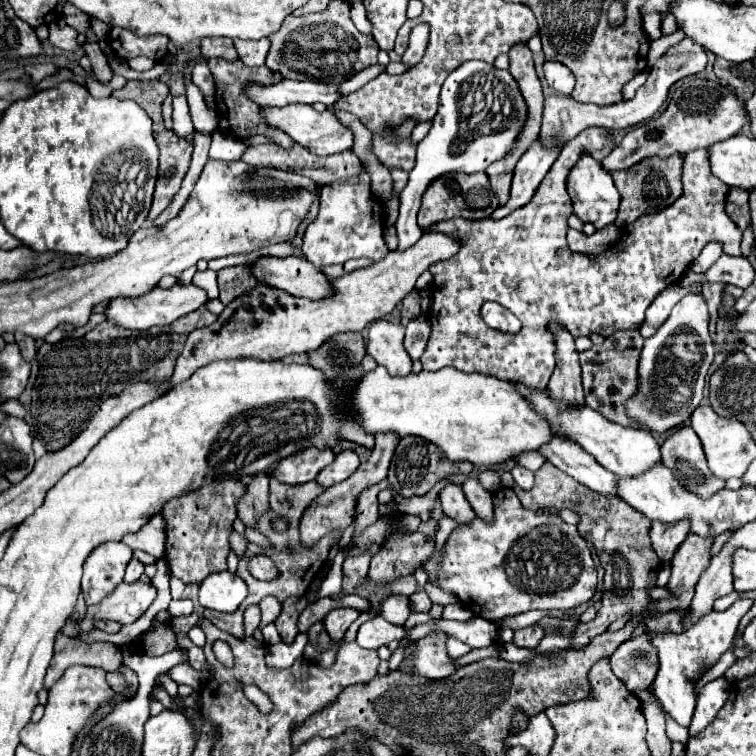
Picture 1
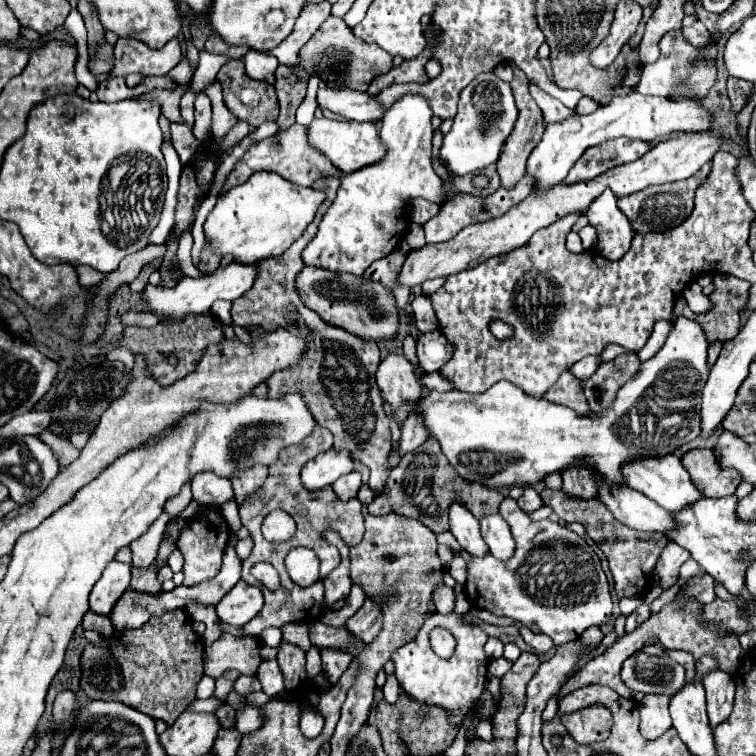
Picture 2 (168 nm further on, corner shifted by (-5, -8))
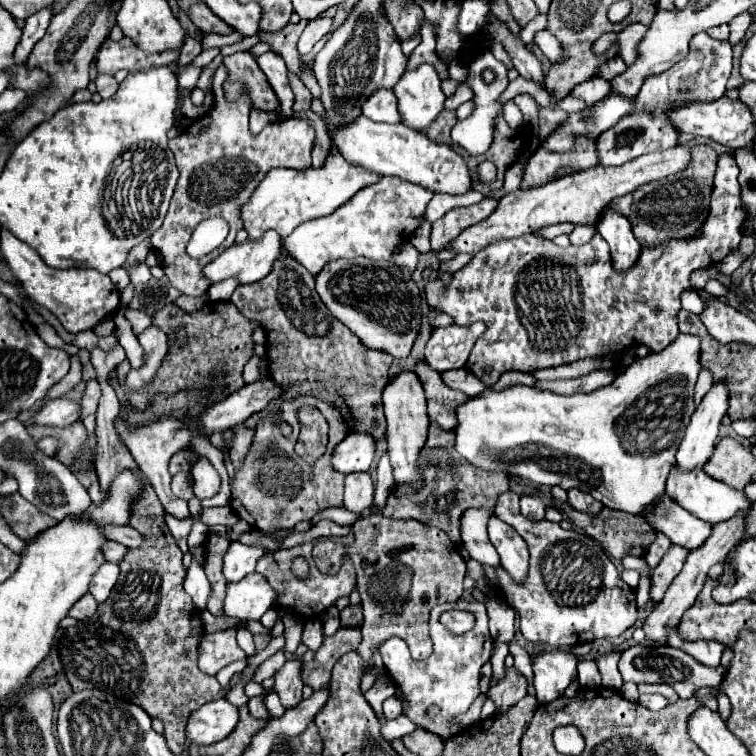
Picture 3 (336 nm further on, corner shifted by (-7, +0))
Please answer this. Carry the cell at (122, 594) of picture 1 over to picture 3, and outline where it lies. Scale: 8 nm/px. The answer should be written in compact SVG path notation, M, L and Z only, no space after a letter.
M232 542L223 558L223 574L228 582L238 582L256 570L256 562L266 554L264 546Z

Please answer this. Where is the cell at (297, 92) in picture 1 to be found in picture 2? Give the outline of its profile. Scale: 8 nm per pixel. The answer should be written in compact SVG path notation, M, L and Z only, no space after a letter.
M322 86L318 88L316 104L322 110L330 110L356 122L380 122L384 116L384 108L374 100L374 96L358 90L336 90Z

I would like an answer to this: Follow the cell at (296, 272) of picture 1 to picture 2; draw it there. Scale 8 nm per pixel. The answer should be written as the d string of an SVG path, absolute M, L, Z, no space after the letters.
M304 266L302 272L296 276L296 292L302 296L302 302L310 310L320 314L322 320L350 330L364 340L394 338L398 332L400 312L396 308L394 296L388 292L388 288L368 278Z

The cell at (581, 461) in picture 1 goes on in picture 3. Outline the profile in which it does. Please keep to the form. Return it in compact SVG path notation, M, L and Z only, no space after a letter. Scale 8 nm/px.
M666 494L662 496L662 500L658 500L658 504L654 504L654 512L644 518L650 526L666 534L672 544L684 546L688 550L704 546L704 542L712 534L712 524L698 520L678 504L670 504L670 500L666 500Z

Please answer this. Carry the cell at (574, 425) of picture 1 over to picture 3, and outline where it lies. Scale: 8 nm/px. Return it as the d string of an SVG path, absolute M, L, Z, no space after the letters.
M674 466L670 470L668 482L666 482L666 494L674 496L674 500L686 508L690 514L710 522L710 524L718 524L718 522L726 522L730 518L734 518L738 512L748 514L752 508L752 502L748 500L748 496L740 490L730 488L728 484L710 478L704 470L698 472L686 472L686 476L682 476L682 472L678 472L678 466Z

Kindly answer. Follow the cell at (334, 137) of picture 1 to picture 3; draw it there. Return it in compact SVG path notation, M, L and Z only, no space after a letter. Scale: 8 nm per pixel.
M360 116L356 122L338 128L334 132L334 142L346 160L374 170L380 176L398 176L436 194L466 194L472 190L472 174L464 158L456 154L450 144L434 142L404 124L378 124Z

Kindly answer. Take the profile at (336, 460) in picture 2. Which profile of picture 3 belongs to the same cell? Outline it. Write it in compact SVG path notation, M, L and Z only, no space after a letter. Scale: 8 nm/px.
M350 432L334 450L334 468L342 474L368 472L376 452L376 440L362 432Z

